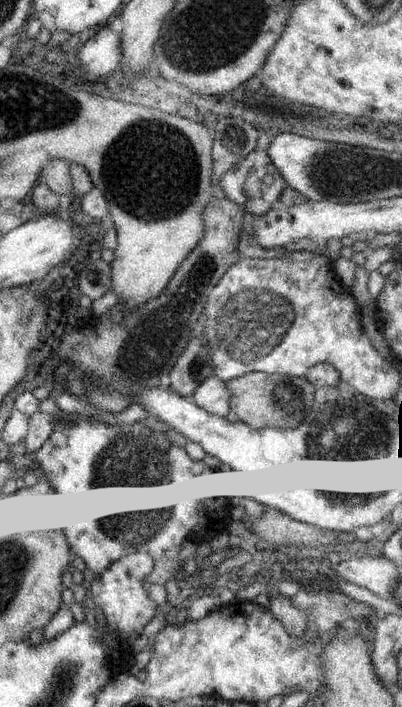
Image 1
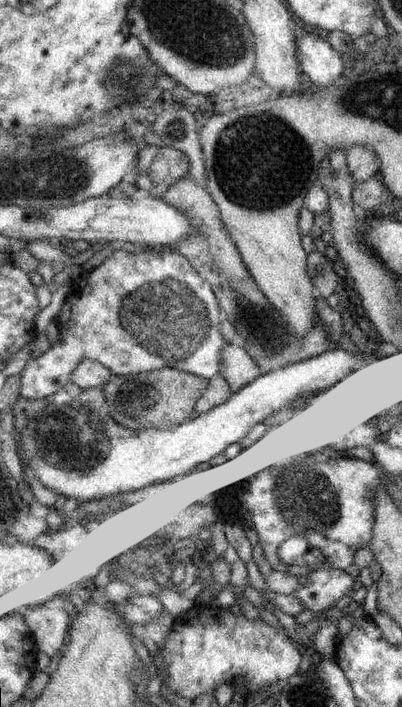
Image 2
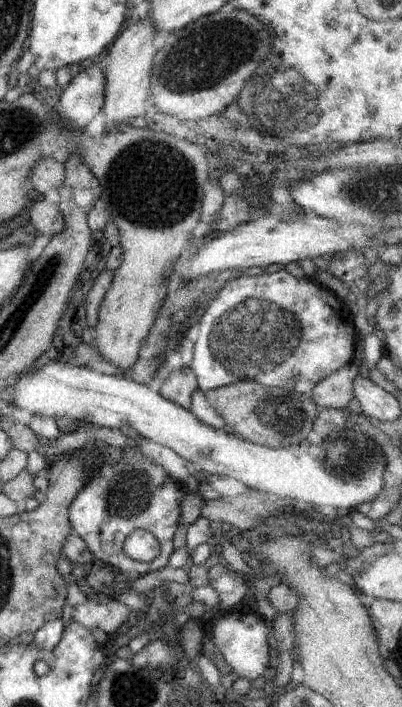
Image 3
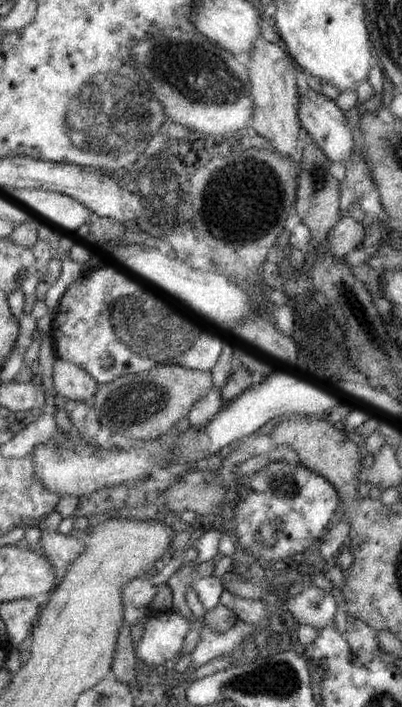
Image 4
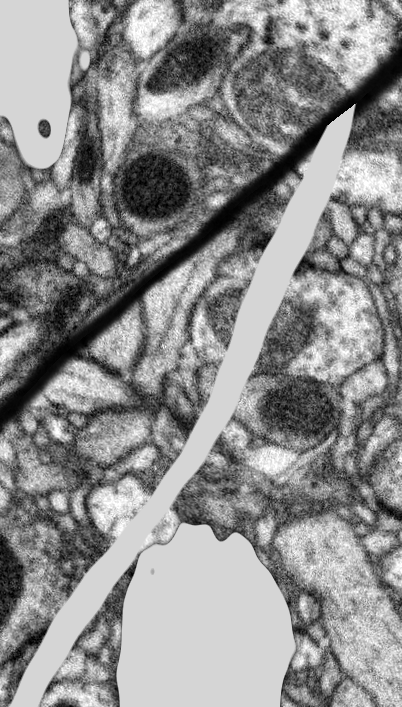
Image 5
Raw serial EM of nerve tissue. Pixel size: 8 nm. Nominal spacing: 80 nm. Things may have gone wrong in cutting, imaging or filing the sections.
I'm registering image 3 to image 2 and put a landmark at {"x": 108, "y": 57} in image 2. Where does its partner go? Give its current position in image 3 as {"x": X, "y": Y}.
{"x": 301, "y": 76}

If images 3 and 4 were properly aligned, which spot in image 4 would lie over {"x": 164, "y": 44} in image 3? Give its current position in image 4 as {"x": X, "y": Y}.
{"x": 232, "y": 53}

